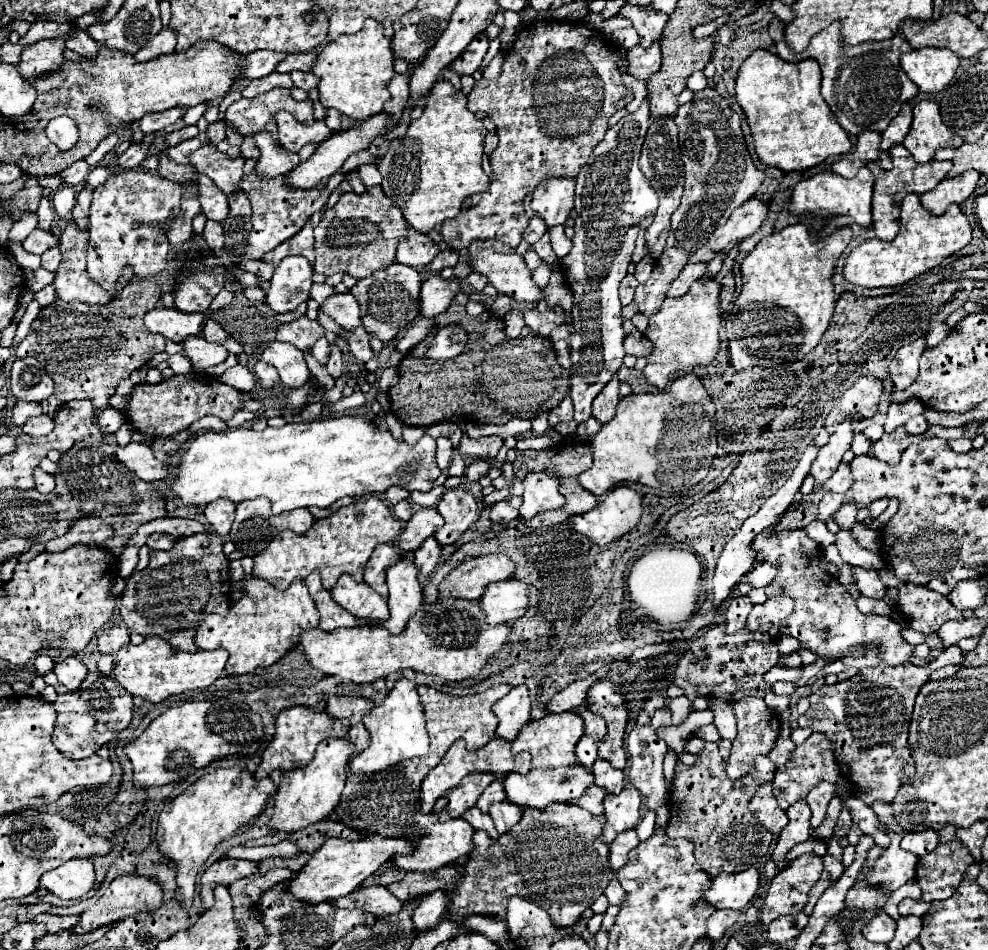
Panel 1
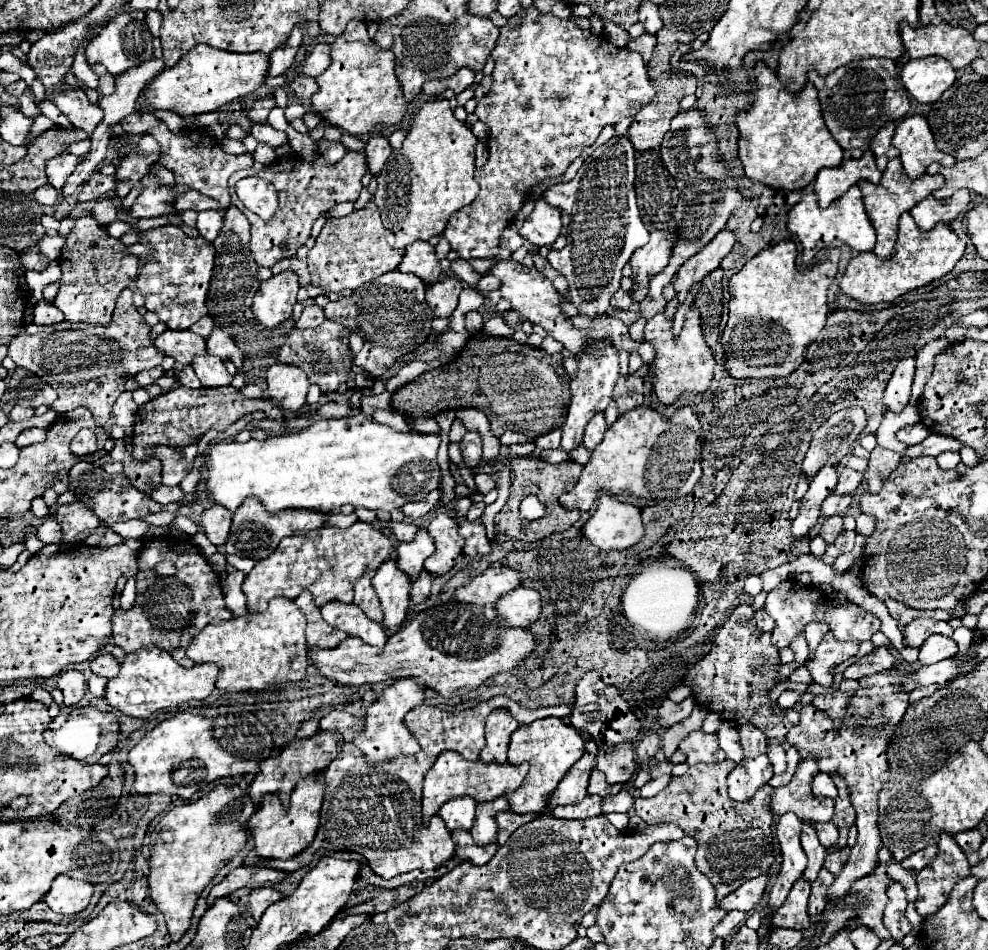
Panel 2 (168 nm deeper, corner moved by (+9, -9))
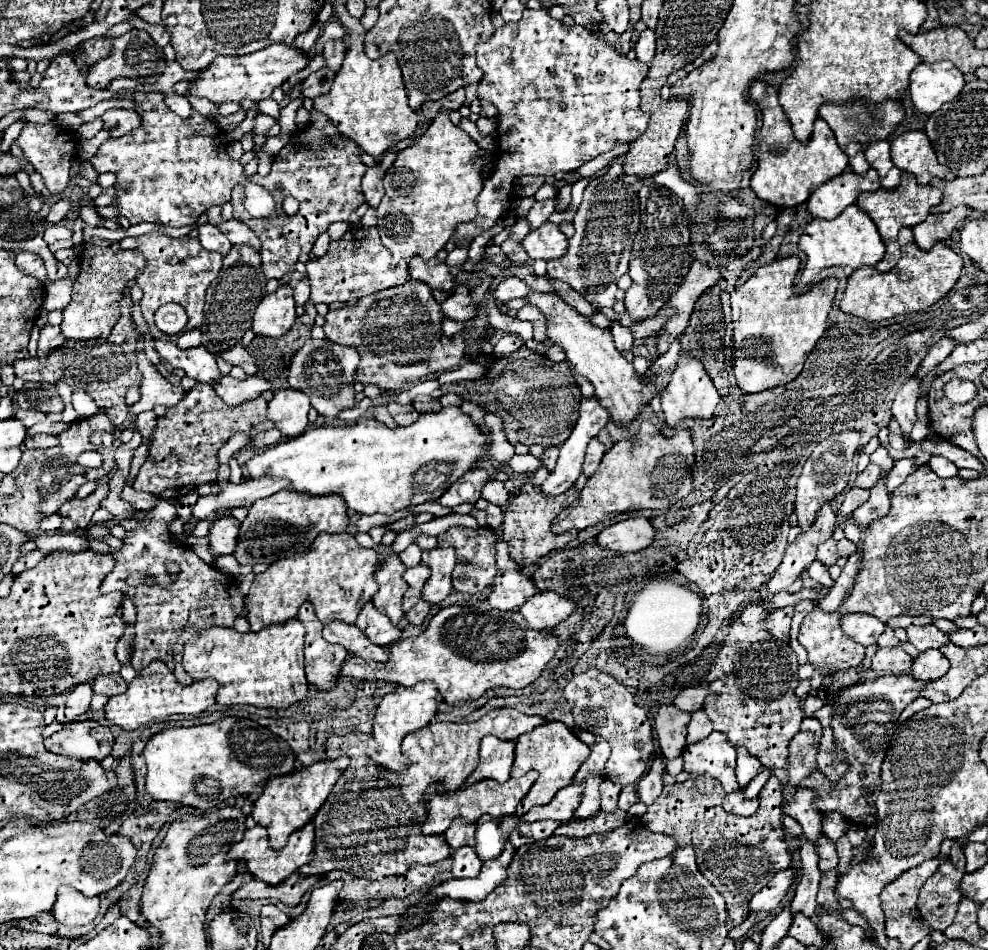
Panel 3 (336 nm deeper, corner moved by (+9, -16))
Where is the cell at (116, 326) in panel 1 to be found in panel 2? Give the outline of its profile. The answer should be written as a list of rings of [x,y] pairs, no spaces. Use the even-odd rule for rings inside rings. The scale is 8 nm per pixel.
[[[124,289],[108,325],[70,321],[54,325],[30,323],[24,325],[24,331],[10,341],[8,355],[18,367],[38,373],[38,377],[58,393],[58,399],[52,403],[56,413],[66,413],[84,405],[100,425],[106,425],[114,401],[124,391],[124,381],[134,377],[138,371],[152,369],[162,363],[164,353],[158,353],[150,341],[150,327],[134,307],[132,291]]]

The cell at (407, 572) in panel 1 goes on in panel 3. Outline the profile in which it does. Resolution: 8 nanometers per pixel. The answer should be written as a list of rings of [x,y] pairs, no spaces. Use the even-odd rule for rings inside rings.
[[[396,554],[384,556],[384,560],[374,572],[376,582],[380,584],[380,590],[374,594],[372,604],[376,606],[376,610],[388,616],[394,624],[398,624],[398,620],[404,616],[402,596],[408,590],[408,584],[402,578],[404,572],[406,572],[406,566],[400,562]]]

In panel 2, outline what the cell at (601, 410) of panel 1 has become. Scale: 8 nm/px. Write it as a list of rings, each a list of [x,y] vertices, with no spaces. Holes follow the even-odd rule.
[[[600,411],[600,413],[596,413],[592,419],[590,419],[590,423],[586,425],[586,433],[584,433],[584,445],[586,445],[586,449],[594,449],[600,441],[602,441],[602,437],[604,437],[604,431],[606,431],[606,419],[604,419],[604,413]]]

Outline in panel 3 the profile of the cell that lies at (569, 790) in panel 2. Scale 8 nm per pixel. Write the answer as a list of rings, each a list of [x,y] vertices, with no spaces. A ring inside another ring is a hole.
[[[570,784],[562,788],[562,792],[558,792],[548,806],[532,808],[528,814],[520,816],[520,822],[534,822],[534,820],[568,822],[574,814],[574,804],[578,804],[578,796],[582,796],[582,788],[578,788],[576,784]]]

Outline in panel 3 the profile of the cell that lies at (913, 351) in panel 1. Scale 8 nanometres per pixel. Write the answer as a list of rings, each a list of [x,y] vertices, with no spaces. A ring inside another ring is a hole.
[[[910,378],[900,392],[894,398],[892,404],[892,416],[898,420],[900,428],[902,428],[902,436],[904,440],[908,440],[910,444],[910,432],[912,426],[916,422],[916,400],[920,396],[920,380],[918,378]]]

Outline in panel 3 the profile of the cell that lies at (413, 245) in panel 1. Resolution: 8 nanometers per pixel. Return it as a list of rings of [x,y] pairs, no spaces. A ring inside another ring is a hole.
[[[414,256],[410,260],[410,278],[428,284],[432,290],[450,290],[454,284],[446,262],[438,258],[424,262],[420,256]]]

